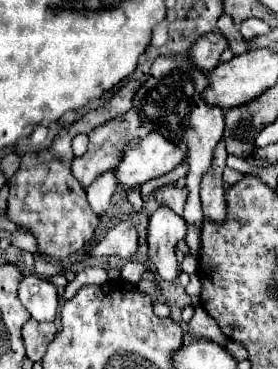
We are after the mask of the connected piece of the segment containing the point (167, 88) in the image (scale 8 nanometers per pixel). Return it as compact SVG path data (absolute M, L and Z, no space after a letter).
M173 53L173 55L161 55L153 61L149 79L141 85L139 93L133 99L133 109L113 121L107 121L107 125L101 125L89 133L89 151L73 161L73 175L77 181L81 181L83 187L89 187L101 173L115 169L121 161L121 155L127 149L127 143L137 137L145 137L151 131L161 133L173 143L185 143L187 145L187 163L189 163L189 175L187 175L187 189L189 195L193 195L193 185L199 185L203 173L211 165L213 149L223 137L223 109L217 105L207 105L203 99L203 91L209 87L209 77L205 71L201 71L187 53Z

